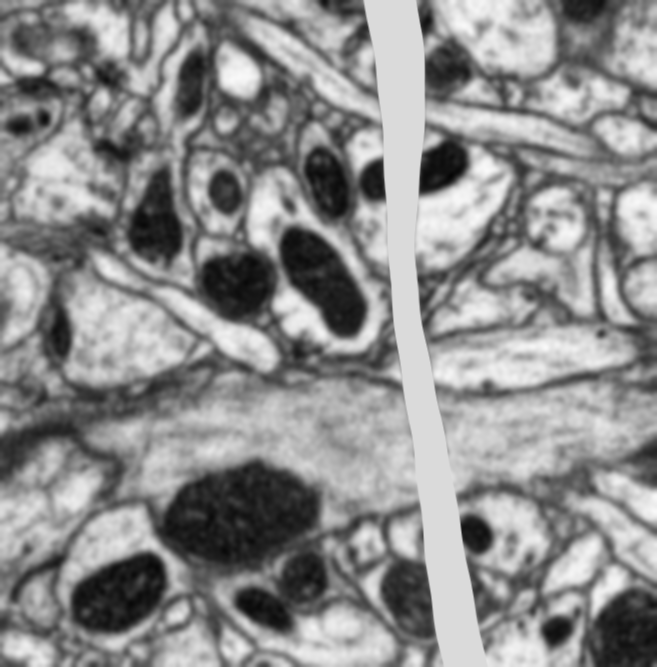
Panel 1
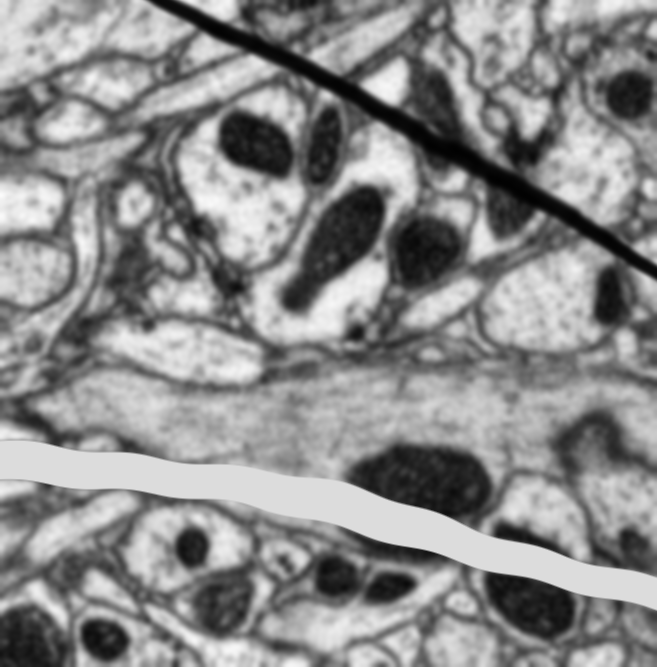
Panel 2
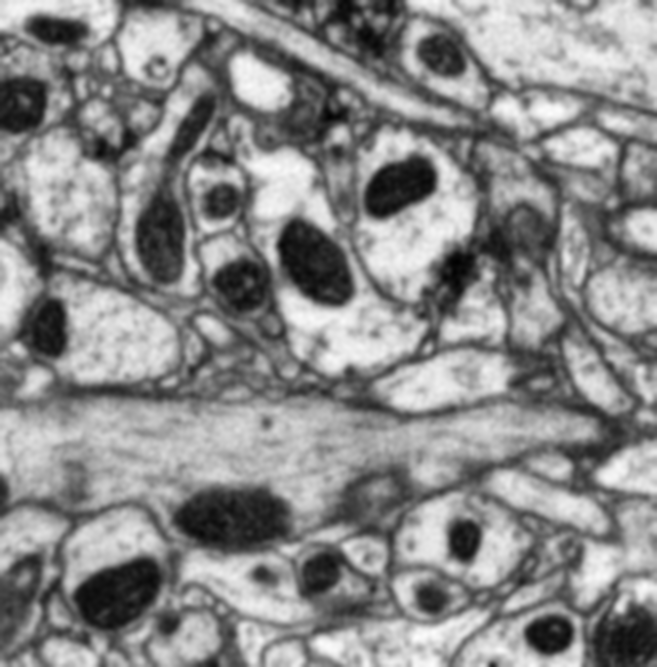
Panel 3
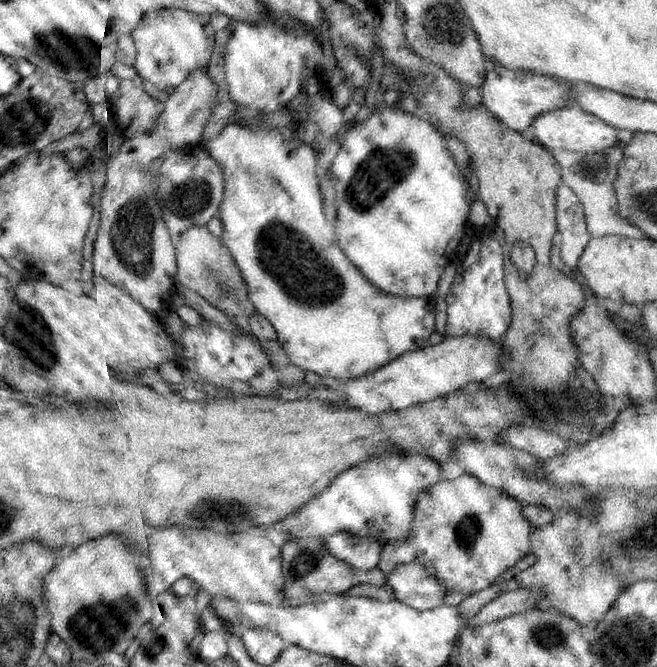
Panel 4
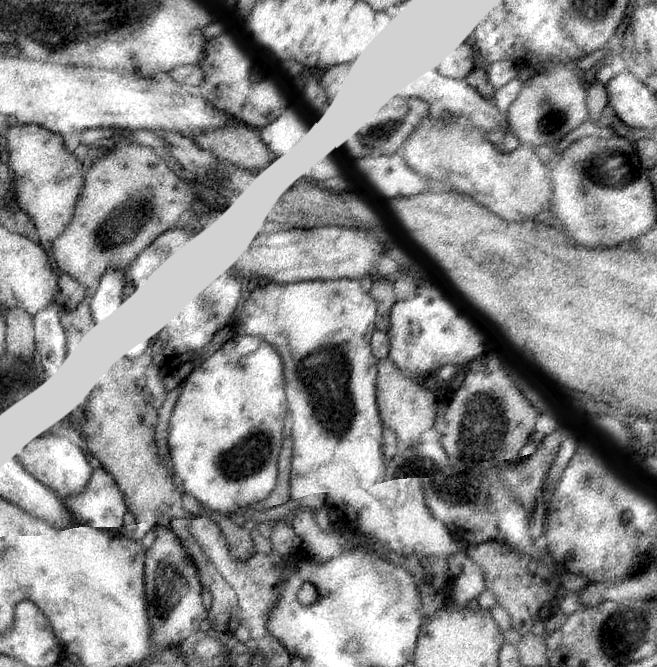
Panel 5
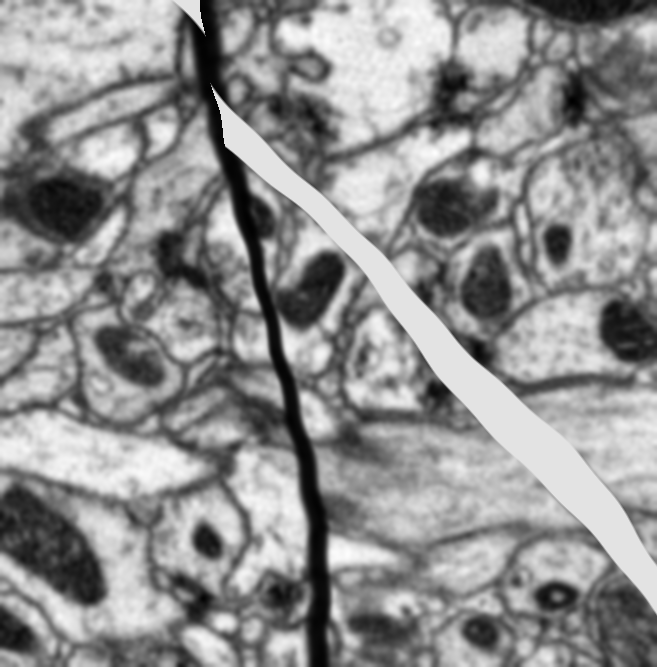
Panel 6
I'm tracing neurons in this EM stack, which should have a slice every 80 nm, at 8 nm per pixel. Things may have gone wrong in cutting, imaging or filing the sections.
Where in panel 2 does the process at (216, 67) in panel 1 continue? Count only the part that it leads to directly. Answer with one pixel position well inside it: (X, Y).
(385, 91)

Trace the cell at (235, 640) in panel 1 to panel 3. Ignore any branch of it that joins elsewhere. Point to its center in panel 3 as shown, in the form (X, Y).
(251, 637)

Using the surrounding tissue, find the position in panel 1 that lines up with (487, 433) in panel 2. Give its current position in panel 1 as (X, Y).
(169, 464)

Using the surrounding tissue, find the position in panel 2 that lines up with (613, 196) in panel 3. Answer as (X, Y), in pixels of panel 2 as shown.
(50, 172)

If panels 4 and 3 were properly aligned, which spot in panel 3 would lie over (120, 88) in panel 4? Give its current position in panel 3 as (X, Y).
(111, 97)

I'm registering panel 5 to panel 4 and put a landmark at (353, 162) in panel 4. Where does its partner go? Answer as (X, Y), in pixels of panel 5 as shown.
(253, 480)

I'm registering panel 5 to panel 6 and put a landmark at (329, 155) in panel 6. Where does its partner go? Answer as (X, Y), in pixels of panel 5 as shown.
(337, 509)

